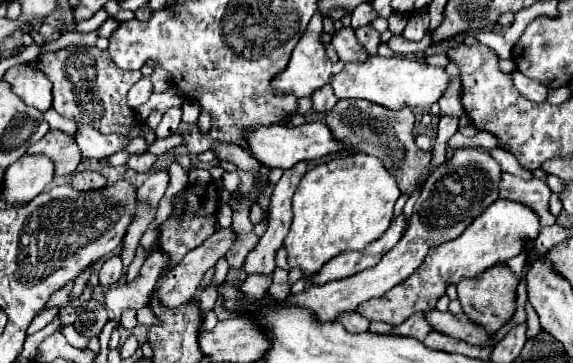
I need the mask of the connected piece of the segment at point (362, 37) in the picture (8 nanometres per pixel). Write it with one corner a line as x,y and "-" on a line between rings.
368,25
358,27
354,33
356,33
356,37
358,37
358,43
366,49
366,53
368,53
368,55
376,55
376,49
378,49
378,45
380,45
380,33
374,31
374,29
368,27

